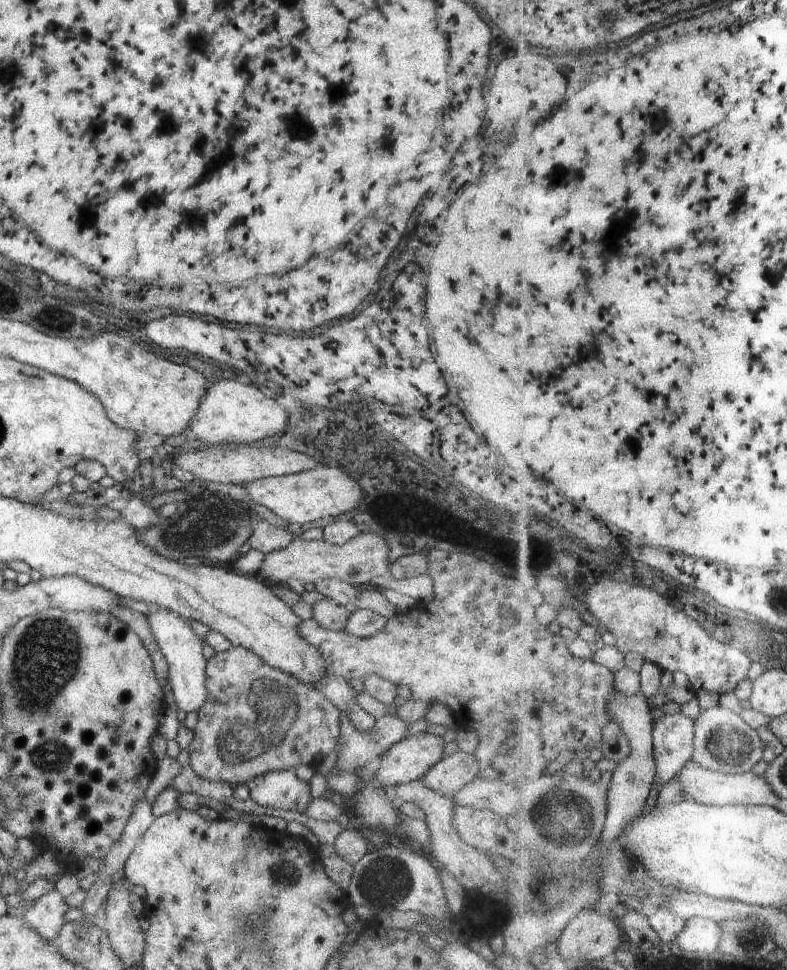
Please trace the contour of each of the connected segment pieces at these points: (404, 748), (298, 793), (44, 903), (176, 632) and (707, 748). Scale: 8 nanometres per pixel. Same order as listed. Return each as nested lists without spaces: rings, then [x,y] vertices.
[[[427,731],[407,735],[382,756],[380,769],[374,774],[382,788],[398,786],[423,776],[444,754],[442,736]]]
[[[274,770],[260,774],[256,778],[252,778],[250,782],[246,782],[246,786],[248,786],[252,800],[264,808],[276,808],[306,815],[306,808],[313,799],[309,783],[298,778],[293,770]]]
[[[55,889],[34,900],[33,905],[20,912],[19,916],[32,926],[34,932],[40,932],[44,940],[56,945],[67,908],[62,895]]]
[[[160,608],[145,617],[148,619],[151,634],[168,663],[168,680],[176,705],[184,712],[198,712],[206,704],[208,696],[205,686],[205,662],[207,660],[202,655],[204,643],[188,626],[187,619],[170,609]]]
[[[719,704],[704,710],[696,721],[694,760],[711,771],[726,774],[749,773],[760,760],[765,760],[765,744],[759,730],[747,724],[737,709],[731,710]]]

